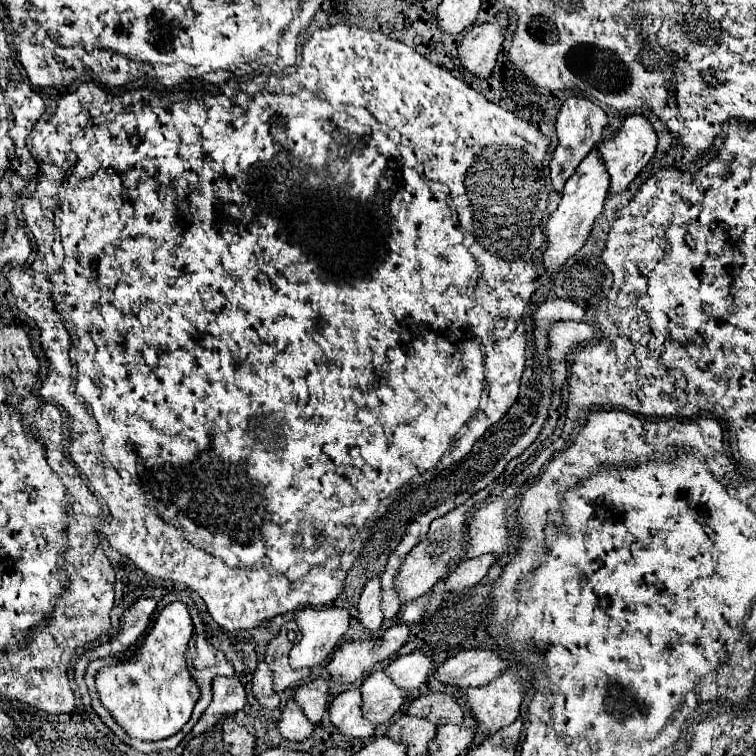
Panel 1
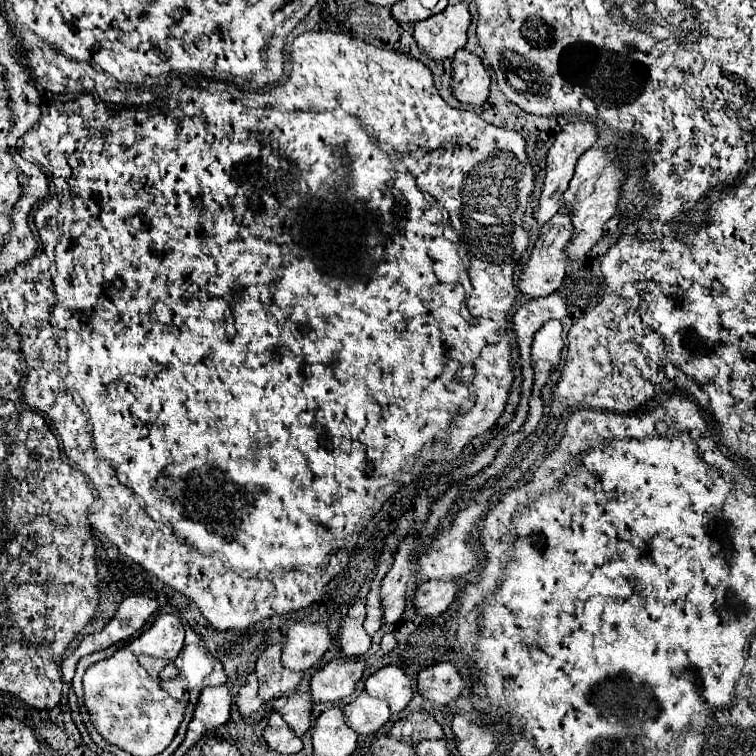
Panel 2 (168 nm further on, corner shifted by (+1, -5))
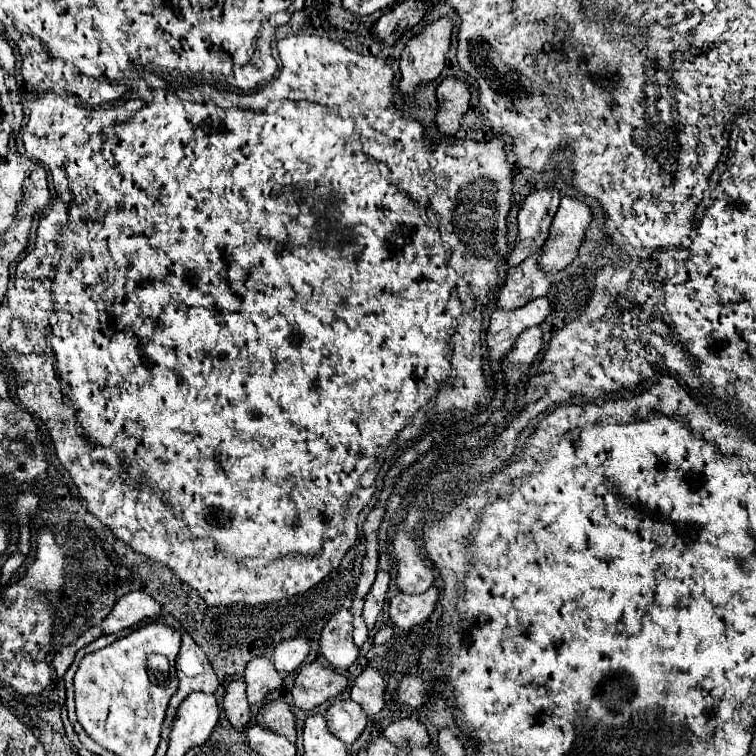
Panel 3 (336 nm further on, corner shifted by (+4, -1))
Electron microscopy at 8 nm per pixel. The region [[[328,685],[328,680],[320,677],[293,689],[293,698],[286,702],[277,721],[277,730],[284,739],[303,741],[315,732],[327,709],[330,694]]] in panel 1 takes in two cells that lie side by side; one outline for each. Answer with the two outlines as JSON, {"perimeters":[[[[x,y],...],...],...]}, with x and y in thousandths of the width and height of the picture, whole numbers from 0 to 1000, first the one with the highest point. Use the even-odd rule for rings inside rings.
{"perimeters":[[[[427,896],[401,902],[396,909],[388,911],[388,926],[392,927],[398,942],[414,959],[422,959],[426,954],[429,942],[431,942],[434,931],[434,918],[437,918],[437,907],[434,899]]],[[[384,923],[372,940],[366,966],[376,978],[393,981],[401,980],[417,968],[418,960],[398,942],[394,931]]]]}

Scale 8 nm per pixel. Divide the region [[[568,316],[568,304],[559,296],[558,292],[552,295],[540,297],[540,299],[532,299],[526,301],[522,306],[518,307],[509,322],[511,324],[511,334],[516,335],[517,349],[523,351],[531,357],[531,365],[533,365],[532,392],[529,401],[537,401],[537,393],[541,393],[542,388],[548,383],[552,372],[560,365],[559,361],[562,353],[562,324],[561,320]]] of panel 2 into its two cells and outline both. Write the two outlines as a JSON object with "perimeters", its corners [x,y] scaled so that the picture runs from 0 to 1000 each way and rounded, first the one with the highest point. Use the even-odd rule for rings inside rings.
{"perimeters":[[[[738,386],[730,390],[696,398],[685,406],[673,426],[676,442],[683,443],[684,462],[702,472],[702,458],[708,440],[718,434],[721,427],[730,423],[743,423],[751,418],[751,402],[739,392]]],[[[730,423],[708,440],[702,458],[702,483],[708,500],[700,530],[710,530],[710,520],[716,520],[730,492],[741,483],[745,456],[742,439],[742,423]]]]}

